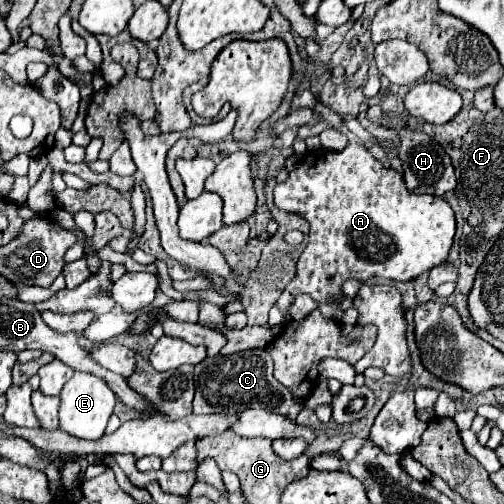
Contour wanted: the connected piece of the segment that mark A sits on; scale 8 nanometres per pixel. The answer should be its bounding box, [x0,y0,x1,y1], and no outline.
[273,142,455,324]

